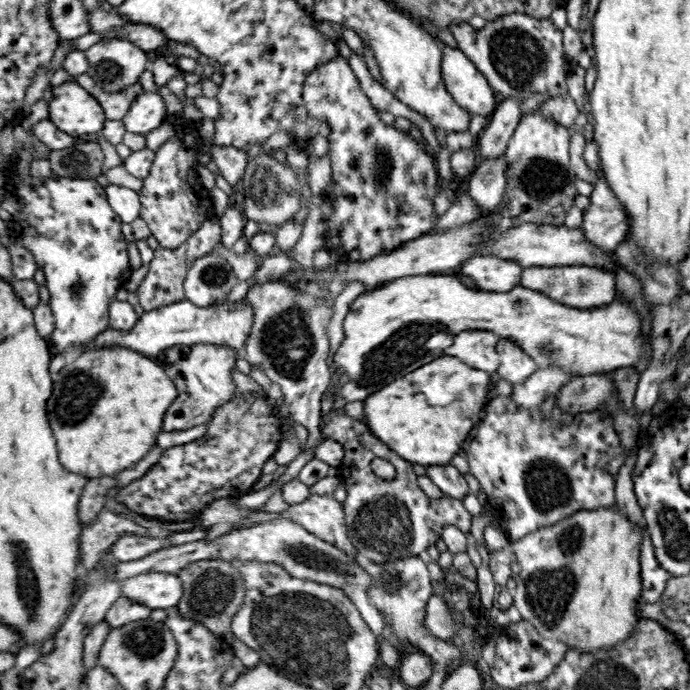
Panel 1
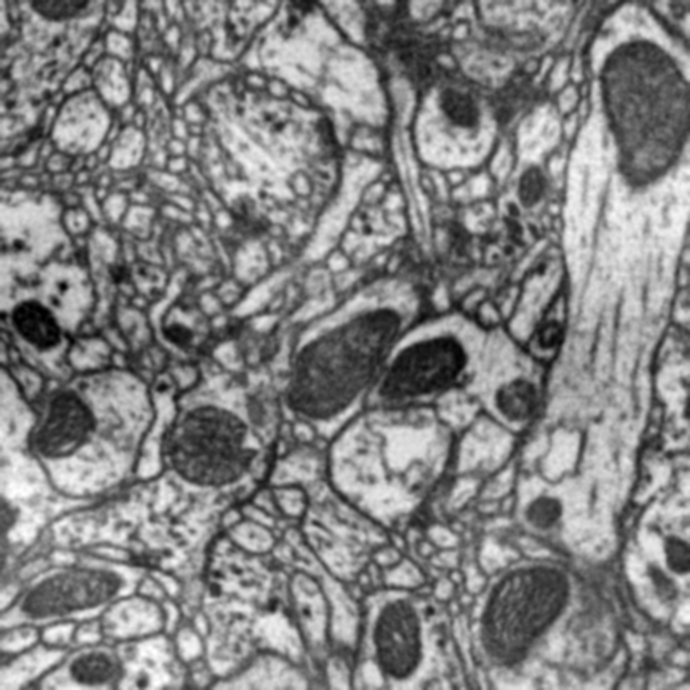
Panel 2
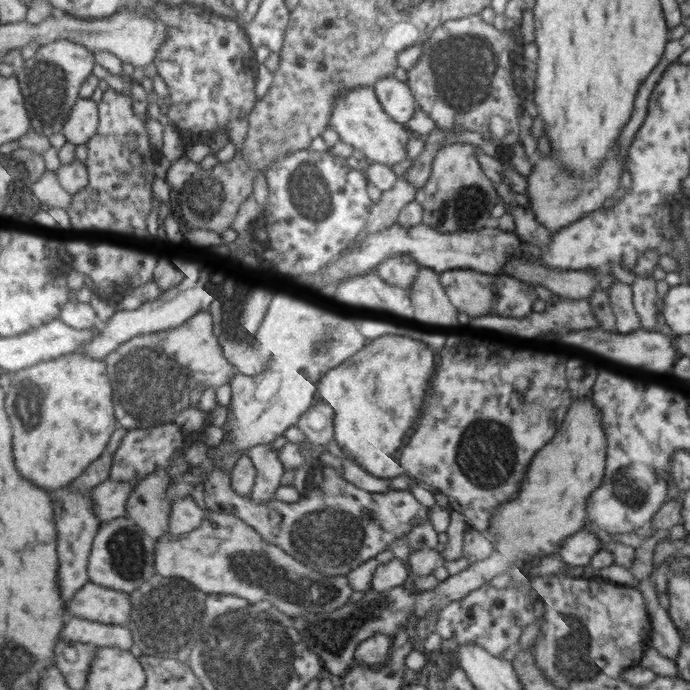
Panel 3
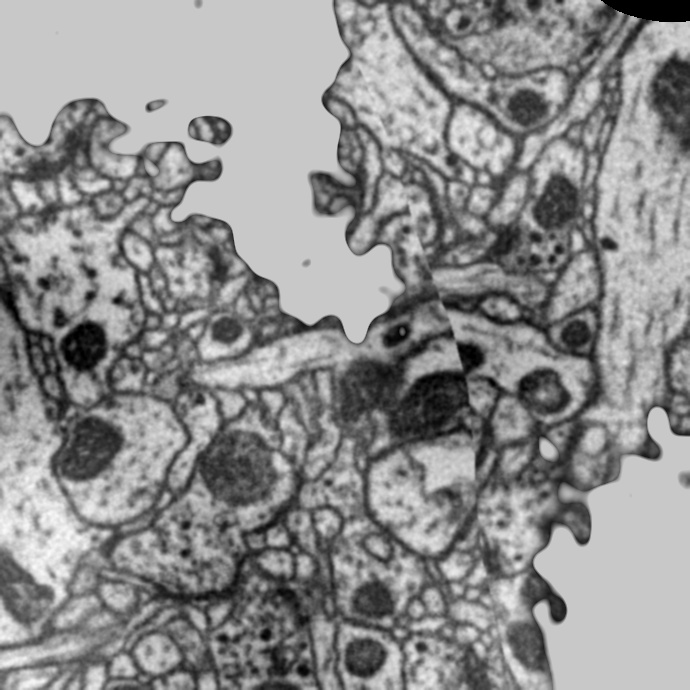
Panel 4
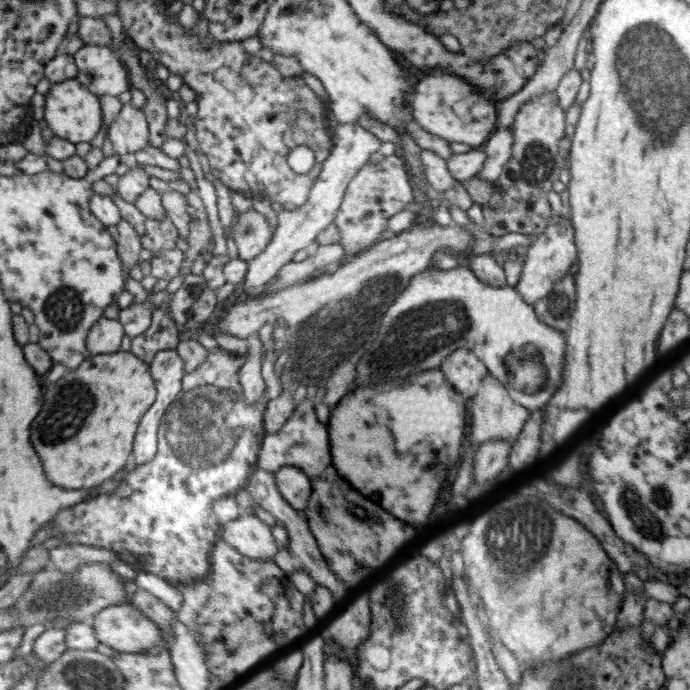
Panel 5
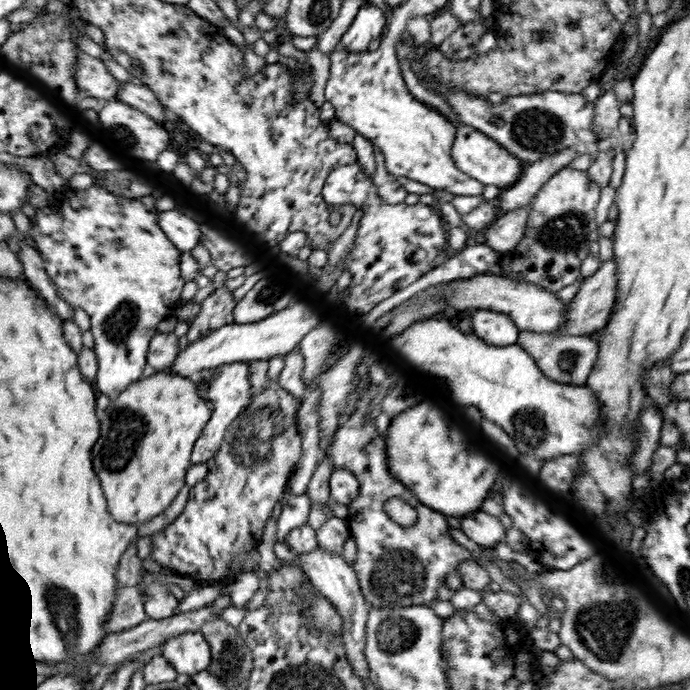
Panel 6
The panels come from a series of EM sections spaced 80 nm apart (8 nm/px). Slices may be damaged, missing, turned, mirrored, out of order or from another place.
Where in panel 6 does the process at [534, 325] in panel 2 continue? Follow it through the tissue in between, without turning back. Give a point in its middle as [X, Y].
[588, 311]

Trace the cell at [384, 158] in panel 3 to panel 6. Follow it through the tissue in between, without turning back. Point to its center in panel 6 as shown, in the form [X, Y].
[368, 93]

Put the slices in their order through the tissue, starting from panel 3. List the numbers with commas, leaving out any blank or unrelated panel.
3, 1, 6, 4, 5, 2

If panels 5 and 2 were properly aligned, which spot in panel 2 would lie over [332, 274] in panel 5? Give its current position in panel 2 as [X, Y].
[337, 306]

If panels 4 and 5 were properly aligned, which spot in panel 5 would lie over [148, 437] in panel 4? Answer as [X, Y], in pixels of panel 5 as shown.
[122, 399]

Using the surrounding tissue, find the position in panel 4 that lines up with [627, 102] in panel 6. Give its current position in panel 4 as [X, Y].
[613, 78]

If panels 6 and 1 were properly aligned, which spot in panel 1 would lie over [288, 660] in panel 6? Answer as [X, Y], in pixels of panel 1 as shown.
[276, 593]

